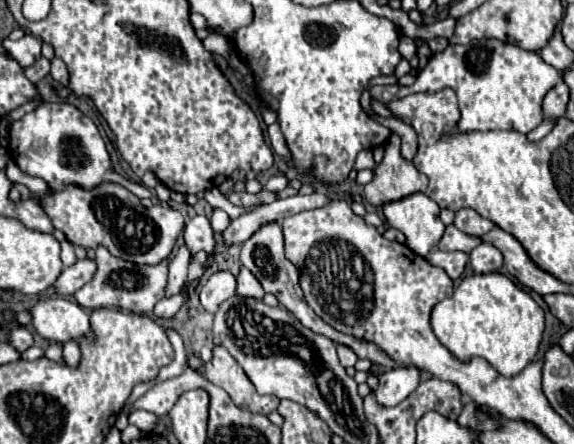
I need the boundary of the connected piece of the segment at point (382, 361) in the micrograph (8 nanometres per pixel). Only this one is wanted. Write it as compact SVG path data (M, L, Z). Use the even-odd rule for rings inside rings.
M277 222L263 224L241 246L241 256L239 258L241 258L241 264L247 266L257 276L257 280L261 282L261 286L265 288L265 292L275 294L277 300L279 300L279 304L285 306L305 328L309 328L309 330L313 330L317 334L323 334L323 336L331 338L333 342L341 342L341 344L353 348L359 358L369 358L373 364L379 364L379 366L385 366L385 368L395 368L397 366L395 362L389 362L389 358L385 358L385 354L381 354L381 350L377 350L377 346L373 346L369 342L357 342L357 338L349 338L345 334L337 334L337 330L333 330L331 326L325 326L325 322L321 322L321 318L317 318L317 314L313 314L313 310L309 310L309 304L305 302L305 298L301 294L301 288L297 286L297 268L283 254L283 234L281 234L281 226Z

